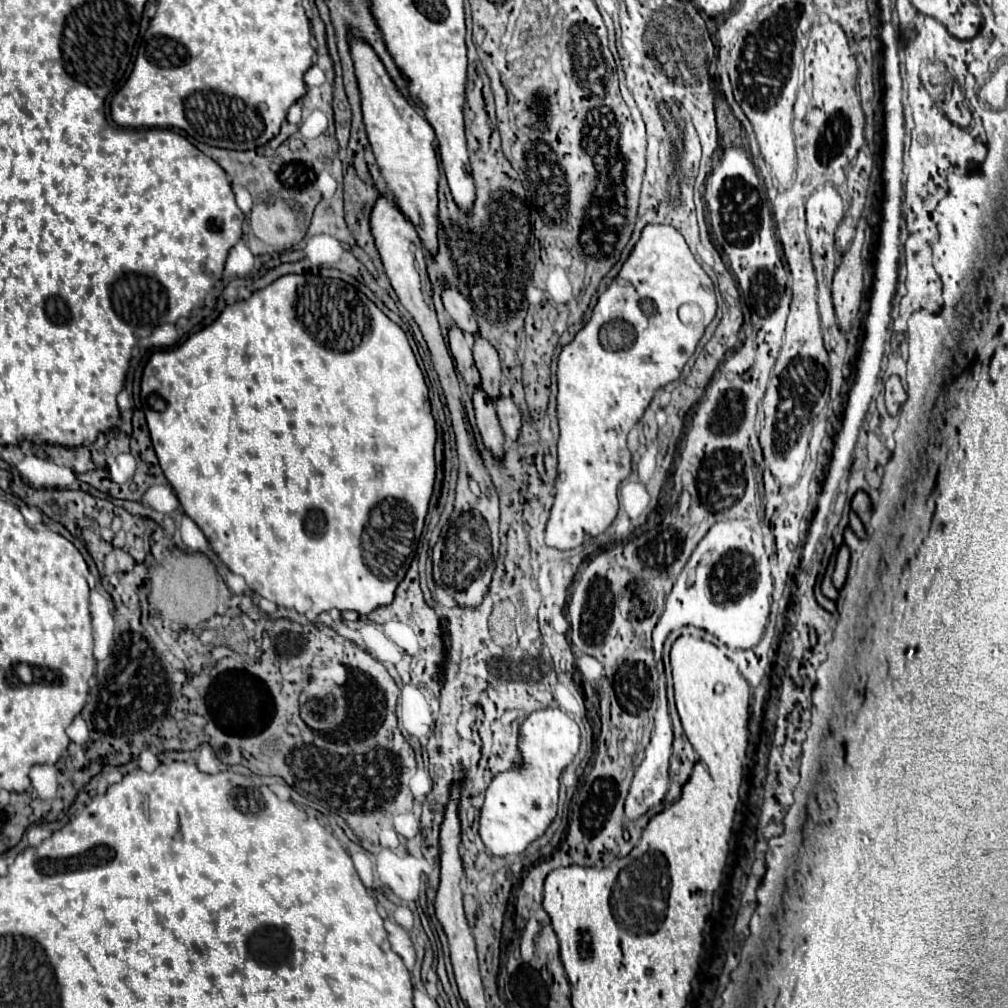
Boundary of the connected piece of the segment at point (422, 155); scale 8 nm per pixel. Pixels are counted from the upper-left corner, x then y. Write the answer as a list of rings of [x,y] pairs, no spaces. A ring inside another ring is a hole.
[[[349,36],[353,42],[353,64],[357,70],[357,82],[361,90],[363,122],[367,136],[381,168],[387,188],[395,196],[399,208],[411,220],[419,232],[427,250],[437,250],[437,152],[435,152],[435,132],[417,112],[417,108],[403,96],[393,78],[389,76],[383,60],[377,56],[373,46],[361,36]]]

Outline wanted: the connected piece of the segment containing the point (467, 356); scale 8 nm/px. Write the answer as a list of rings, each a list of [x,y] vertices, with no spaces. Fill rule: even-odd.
[[[451,328],[449,330],[449,344],[451,344],[451,352],[453,352],[455,364],[463,376],[463,380],[471,386],[479,384],[479,372],[475,368],[473,352],[471,352],[473,338],[469,338],[469,334],[461,334],[461,330],[457,330],[457,328]]]

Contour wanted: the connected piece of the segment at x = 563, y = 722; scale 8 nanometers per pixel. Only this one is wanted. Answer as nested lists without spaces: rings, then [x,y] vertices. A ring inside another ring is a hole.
[[[559,708],[537,710],[521,724],[521,738],[517,746],[521,754],[519,766],[509,768],[491,780],[481,808],[479,834],[493,856],[521,854],[555,818],[559,774],[579,750],[579,726]]]

